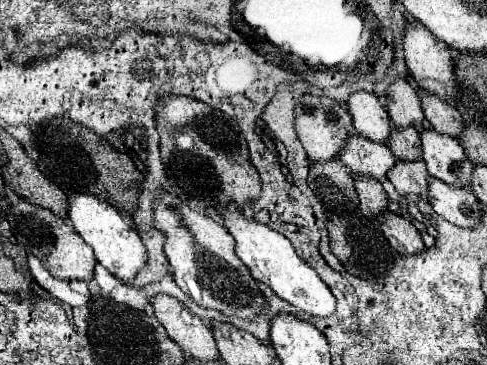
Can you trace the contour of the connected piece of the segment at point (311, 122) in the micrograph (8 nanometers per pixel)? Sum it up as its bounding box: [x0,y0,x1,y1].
[294,94,352,160]

